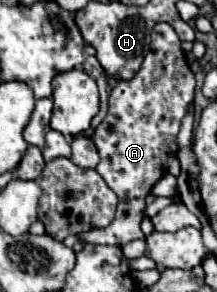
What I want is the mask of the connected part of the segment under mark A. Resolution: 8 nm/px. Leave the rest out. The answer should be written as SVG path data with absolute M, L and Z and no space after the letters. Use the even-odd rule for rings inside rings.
M157 24L151 38L151 52L145 56L141 70L131 80L121 80L113 88L109 112L93 134L93 142L101 156L95 170L119 196L119 204L113 224L79 236L89 244L125 246L135 238L145 238L141 230L141 222L145 220L145 198L163 178L169 162L177 154L181 120L189 112L189 104L195 96L195 76L185 60L175 30L169 24Z

